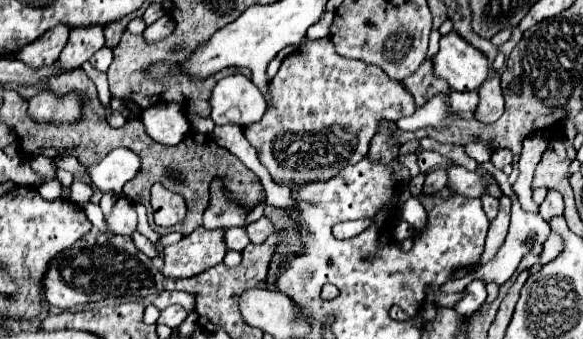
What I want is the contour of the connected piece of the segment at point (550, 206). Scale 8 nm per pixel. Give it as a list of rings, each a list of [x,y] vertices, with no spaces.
[[[551,189],[551,191],[547,193],[547,197],[545,197],[545,201],[539,205],[541,217],[549,223],[553,217],[561,217],[563,211],[565,211],[565,207],[563,207],[563,197],[561,197],[561,193],[555,191],[555,189]]]

